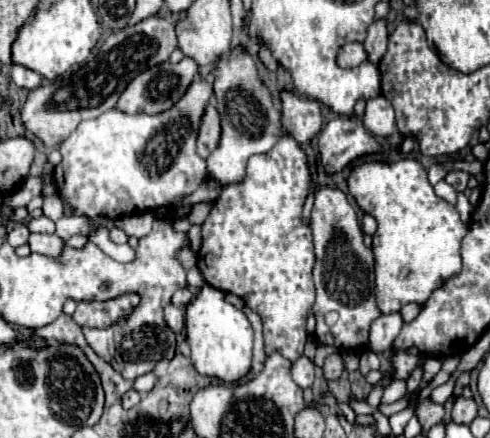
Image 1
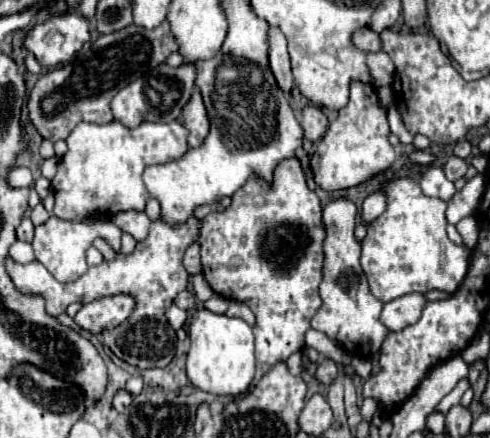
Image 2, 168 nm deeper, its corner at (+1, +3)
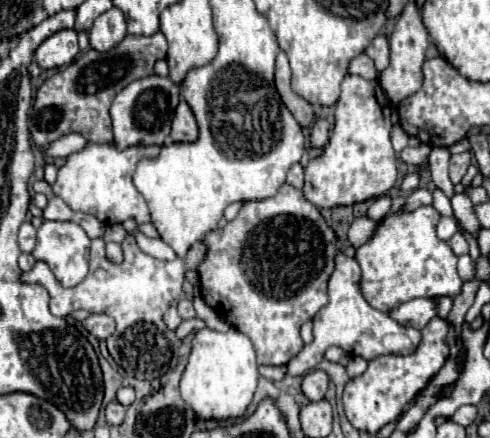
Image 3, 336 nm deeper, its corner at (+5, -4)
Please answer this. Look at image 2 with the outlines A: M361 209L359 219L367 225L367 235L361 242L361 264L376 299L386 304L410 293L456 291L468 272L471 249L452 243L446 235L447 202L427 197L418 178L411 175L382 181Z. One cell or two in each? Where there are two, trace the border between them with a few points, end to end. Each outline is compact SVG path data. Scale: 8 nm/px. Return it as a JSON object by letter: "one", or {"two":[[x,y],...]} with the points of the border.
{"A":{"two":[[380,189],[385,200],[385,208],[367,225]]}}

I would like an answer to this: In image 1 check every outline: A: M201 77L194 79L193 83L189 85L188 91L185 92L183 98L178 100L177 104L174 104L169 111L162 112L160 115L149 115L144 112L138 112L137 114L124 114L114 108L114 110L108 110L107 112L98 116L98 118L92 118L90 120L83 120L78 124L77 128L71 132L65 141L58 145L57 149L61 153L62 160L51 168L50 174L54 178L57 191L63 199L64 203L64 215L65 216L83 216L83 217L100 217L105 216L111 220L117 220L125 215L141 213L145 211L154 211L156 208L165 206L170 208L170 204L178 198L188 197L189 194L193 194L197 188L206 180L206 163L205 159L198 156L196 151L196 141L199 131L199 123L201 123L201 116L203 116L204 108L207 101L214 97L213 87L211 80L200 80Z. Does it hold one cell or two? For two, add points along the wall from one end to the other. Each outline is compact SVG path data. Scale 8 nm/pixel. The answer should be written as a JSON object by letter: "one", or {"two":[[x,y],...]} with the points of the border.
{"A":"one"}

